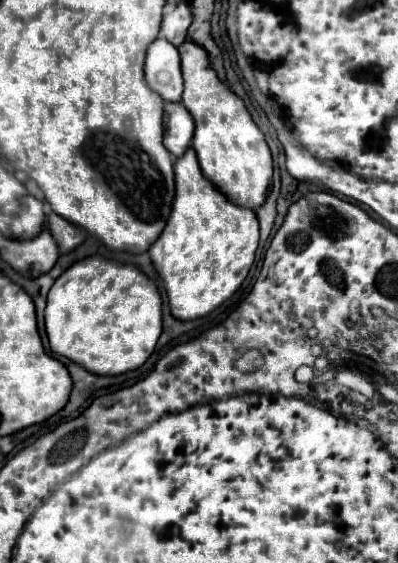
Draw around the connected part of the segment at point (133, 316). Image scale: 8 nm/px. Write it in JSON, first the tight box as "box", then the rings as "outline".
{"box":[46,256,162,376],"outline":[[[88,256],[74,262],[64,270],[48,292],[46,304],[46,334],[52,352],[74,360],[90,372],[102,376],[116,376],[142,366],[154,352],[156,340],[162,332],[162,298],[158,286],[148,278],[140,266],[122,264],[118,260],[108,260],[104,256]]]}

